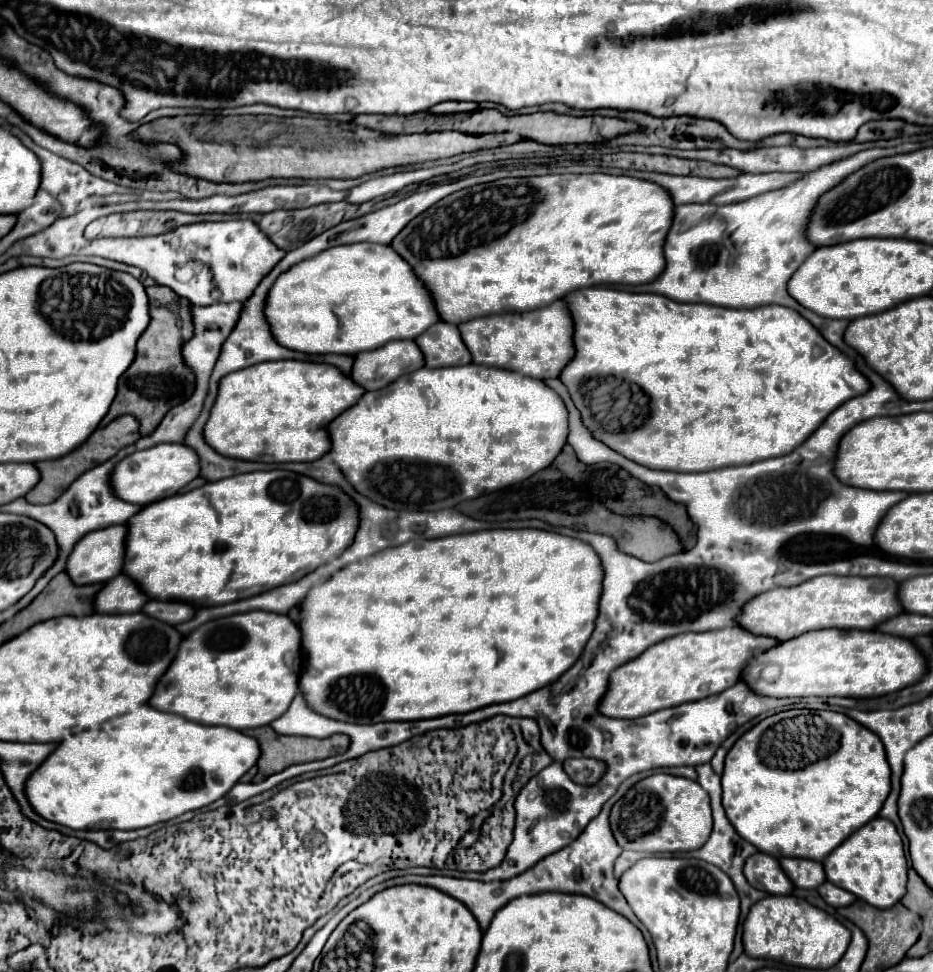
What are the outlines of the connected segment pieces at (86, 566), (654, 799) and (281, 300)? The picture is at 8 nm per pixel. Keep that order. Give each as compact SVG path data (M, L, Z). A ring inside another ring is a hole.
M111 525L109 529L99 529L89 535L85 535L77 549L73 549L69 561L67 561L67 573L73 583L77 585L89 585L89 583L105 583L123 573L125 563L125 539L127 539L127 527L125 525Z
M655 773L633 785L611 809L611 829L621 849L645 853L677 853L701 847L711 833L709 795L697 781Z
M353 243L331 247L305 263L293 265L293 269L285 271L275 281L267 297L265 315L277 343L283 347L303 353L357 355L361 351L377 349L391 339L417 339L441 319L429 289L425 289L423 281L415 275L413 267L401 259L391 245Z

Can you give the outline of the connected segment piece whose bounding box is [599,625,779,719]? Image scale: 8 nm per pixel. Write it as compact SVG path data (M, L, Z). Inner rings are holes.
M739 625L705 633L681 633L649 647L641 657L625 663L625 667L615 669L599 711L609 717L637 719L665 707L677 707L681 703L723 693L741 681L743 667L755 655L761 655L775 645L779 645L777 639L753 635Z

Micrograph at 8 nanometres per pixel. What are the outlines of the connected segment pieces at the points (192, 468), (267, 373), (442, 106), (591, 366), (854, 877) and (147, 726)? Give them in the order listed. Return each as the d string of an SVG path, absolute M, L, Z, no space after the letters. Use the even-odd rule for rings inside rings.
M161 443L121 459L113 469L111 485L123 501L129 501L135 505L149 505L169 495L175 495L195 477L199 477L197 453L193 453L193 449L189 449L185 443Z
M295 359L265 361L221 379L217 401L205 425L205 441L221 455L285 463L315 461L331 451L329 423L353 407L365 389L333 365Z
M443 101L437 103L431 113L463 113L463 111L475 111L477 103L465 103L465 101Z
M589 287L589 289L573 291L565 297L565 301L569 301L569 309L573 309L573 319L575 319L573 341L577 353L575 359L561 373L561 381L567 385L569 395L577 405L577 409L581 411L583 423L593 433L593 437L599 437L599 441L603 441L623 457L629 457L639 465L651 469L679 471L679 465L685 465L685 473L693 473L693 471L699 473L717 467L747 465L747 463L787 455L799 445L803 445L807 437L811 437L811 433L825 421L825 417L833 413L833 409L837 409L837 405L843 405L843 401L849 401L849 397L857 397L865 393L865 389L869 389L867 377L863 377L855 369L853 361L837 347L833 347L813 325L809 325L809 321L805 321L805 317L797 315L795 309L791 307L765 305L755 309L727 309L727 307L713 307L705 303L677 303L673 299L655 293L625 293L609 287Z
M875 817L849 839L845 839L825 861L827 881L857 895L865 903L899 903L907 885L907 857L905 845L897 827L889 819Z
M141 705L95 729L76 734L65 731L63 737L61 743L55 743L57 749L45 759L45 765L29 777L25 789L33 809L41 817L71 829L141 829L175 819L185 811L207 807L227 795L261 755L255 737L231 727L193 723L177 713L165 713L151 705Z

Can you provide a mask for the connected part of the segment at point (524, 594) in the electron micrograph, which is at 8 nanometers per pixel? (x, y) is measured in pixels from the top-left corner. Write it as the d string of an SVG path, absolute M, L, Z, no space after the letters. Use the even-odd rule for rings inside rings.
M489 529L489 531L475 531L475 533L465 533L465 535L449 535L449 537L441 537L441 539L417 539L417 541L409 541L405 545L399 545L397 549L387 549L385 553L377 553L373 557L367 557L365 561L357 561L353 565L347 565L345 569L333 573L333 577L329 577L329 581L317 585L317 589L309 591L307 597L301 603L301 621L299 621L299 629L303 631L303 651L307 655L305 659L305 673L301 675L299 687L305 693L305 699L309 701L309 707L325 717L337 719L337 721L349 721L349 723L379 723L379 721L415 721L415 719L433 719L433 717L443 717L443 715L455 715L455 713L469 713L493 703L507 703L507 701L515 701L519 697L525 697L545 685L555 683L571 665L577 663L577 659L581 657L581 651L585 649L593 629L595 629L595 619L599 615L599 597L601 597L601 585L603 585L603 567L601 567L601 559L597 555L595 549L591 549L589 543L581 541L581 539L573 539L567 535L559 535L553 531L543 531L543 529Z

